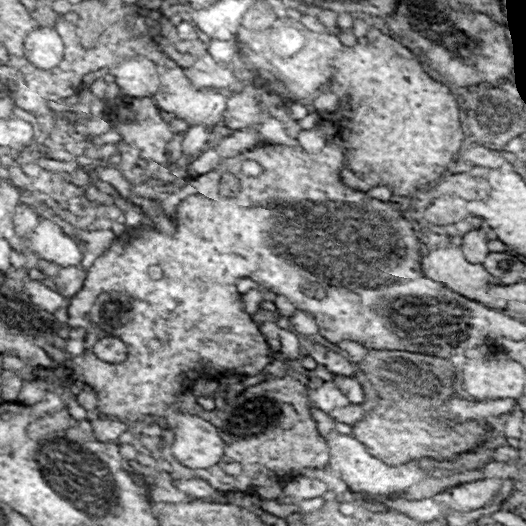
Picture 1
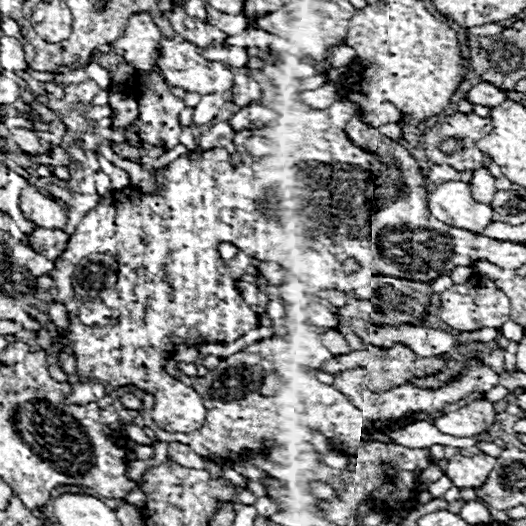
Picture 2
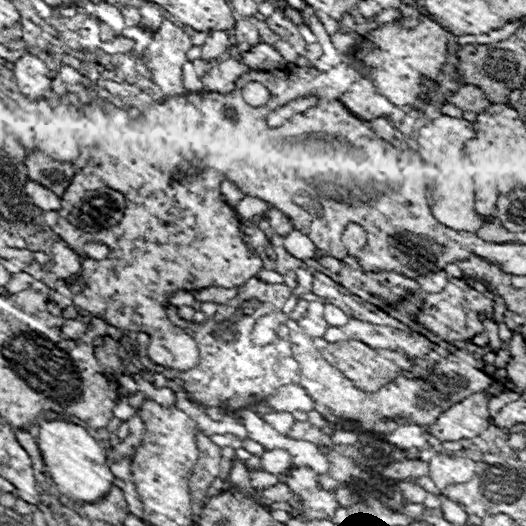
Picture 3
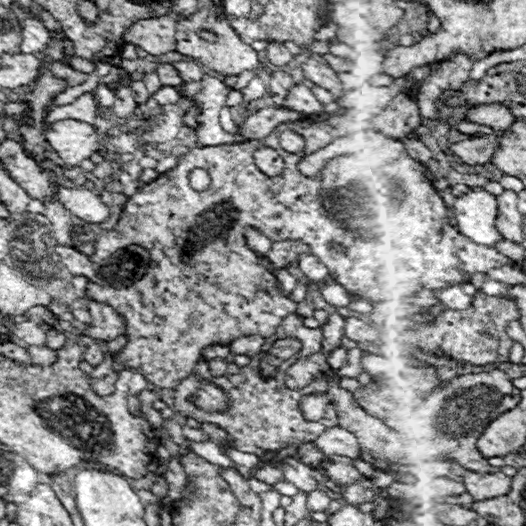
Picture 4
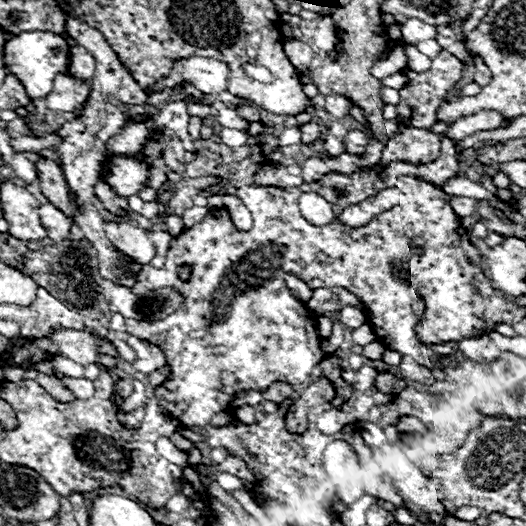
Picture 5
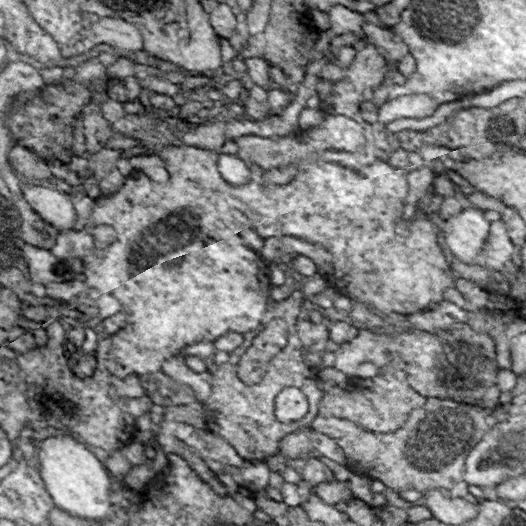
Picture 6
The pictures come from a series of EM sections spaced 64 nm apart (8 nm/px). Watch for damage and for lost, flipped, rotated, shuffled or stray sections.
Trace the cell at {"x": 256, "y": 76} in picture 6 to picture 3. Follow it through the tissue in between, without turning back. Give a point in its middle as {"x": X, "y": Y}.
{"x": 243, "y": 4}

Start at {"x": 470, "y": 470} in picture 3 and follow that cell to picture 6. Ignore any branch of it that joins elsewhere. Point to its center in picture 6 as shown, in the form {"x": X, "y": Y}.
{"x": 451, "y": 509}

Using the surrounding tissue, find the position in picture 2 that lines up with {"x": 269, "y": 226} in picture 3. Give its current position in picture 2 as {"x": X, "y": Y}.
{"x": 265, "y": 279}

